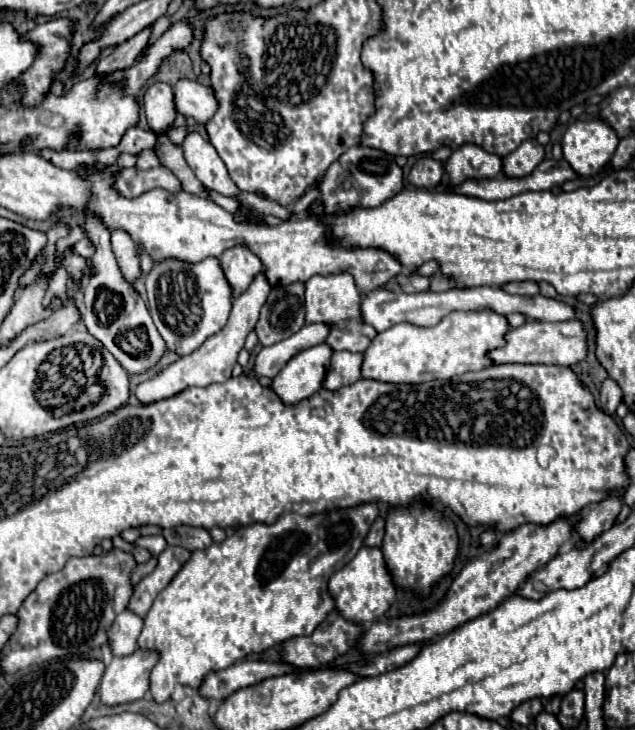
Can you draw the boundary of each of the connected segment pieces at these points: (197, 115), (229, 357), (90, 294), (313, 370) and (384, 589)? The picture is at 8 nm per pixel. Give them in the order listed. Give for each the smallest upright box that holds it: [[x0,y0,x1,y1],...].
[[172,80,216,124],[136,272,270,404],[84,210,166,374],[272,344,332,404],[328,546,396,624]]

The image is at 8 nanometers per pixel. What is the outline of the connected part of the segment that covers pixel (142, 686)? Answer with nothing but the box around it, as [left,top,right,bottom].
[98,648,156,706]

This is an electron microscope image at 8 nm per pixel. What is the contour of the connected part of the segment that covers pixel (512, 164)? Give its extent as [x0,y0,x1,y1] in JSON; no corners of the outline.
[504,140,544,176]

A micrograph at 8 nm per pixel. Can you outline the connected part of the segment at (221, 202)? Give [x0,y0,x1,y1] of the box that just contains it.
[205,188,237,214]

